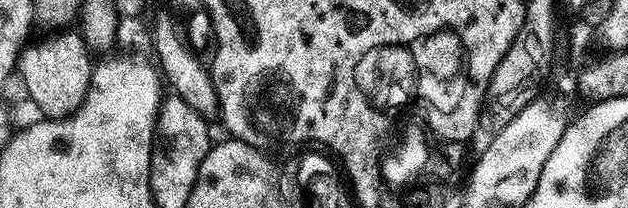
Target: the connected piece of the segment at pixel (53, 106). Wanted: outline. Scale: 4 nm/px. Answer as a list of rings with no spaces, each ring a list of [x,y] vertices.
[[[79,33],[57,34],[60,35],[50,39],[49,42],[42,43],[41,46],[35,44],[25,46],[18,63],[18,78],[24,81],[24,90],[28,93],[29,100],[44,113],[41,115],[48,120],[72,118],[84,103],[94,69],[93,55],[84,45],[84,40]]]

